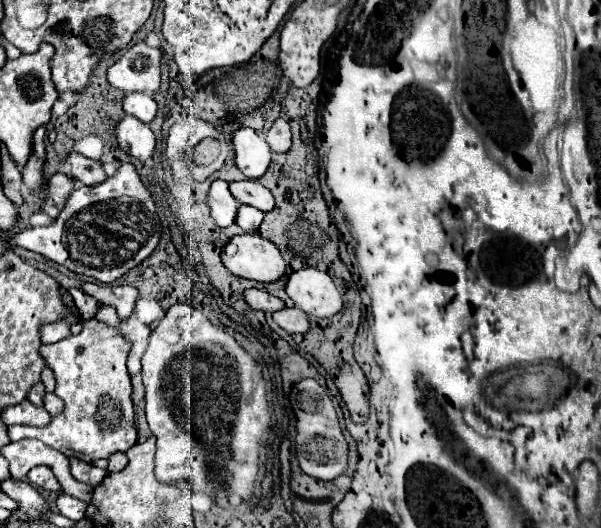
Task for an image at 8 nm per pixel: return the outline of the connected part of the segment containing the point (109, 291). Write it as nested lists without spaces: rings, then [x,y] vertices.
[[[82,283],[80,287],[86,295],[112,305],[122,319],[130,317],[134,311],[134,303],[138,299],[138,291],[132,285],[98,285],[98,283]]]

